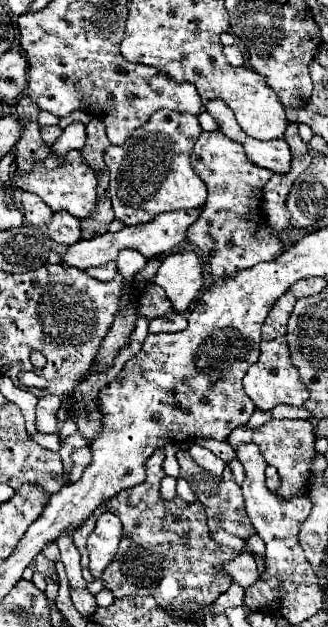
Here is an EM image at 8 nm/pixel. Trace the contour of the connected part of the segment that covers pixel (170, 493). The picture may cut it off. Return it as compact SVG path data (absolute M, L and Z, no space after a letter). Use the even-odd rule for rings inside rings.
M164 477L160 493L164 499L174 499L176 497L176 477Z

